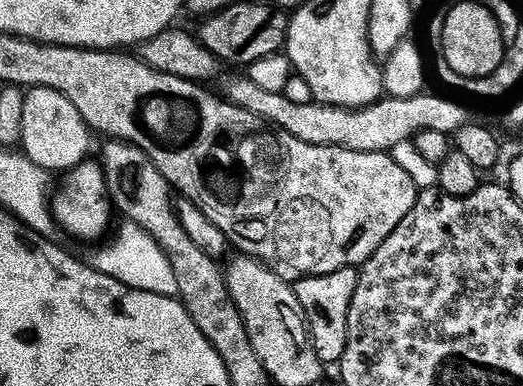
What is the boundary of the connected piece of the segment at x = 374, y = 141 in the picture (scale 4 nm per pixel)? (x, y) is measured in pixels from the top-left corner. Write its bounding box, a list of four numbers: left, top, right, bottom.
[224,73,470,152]

